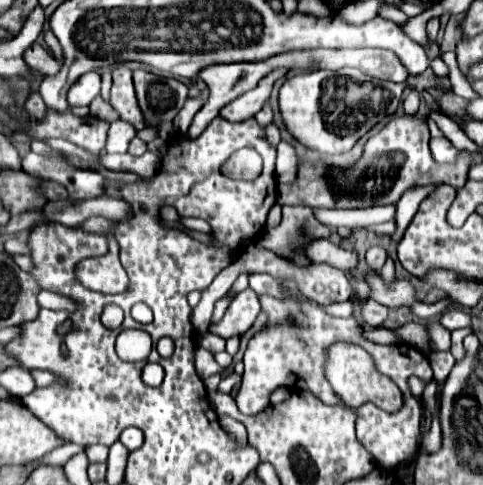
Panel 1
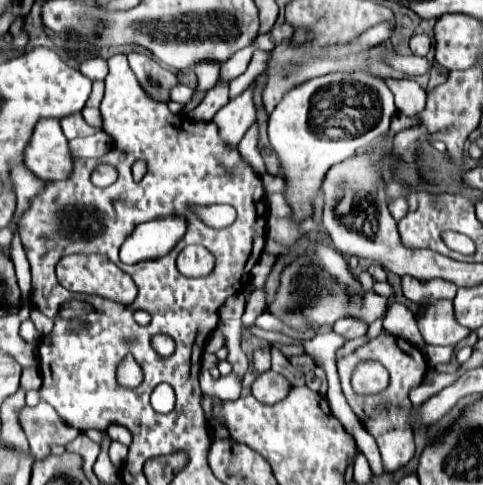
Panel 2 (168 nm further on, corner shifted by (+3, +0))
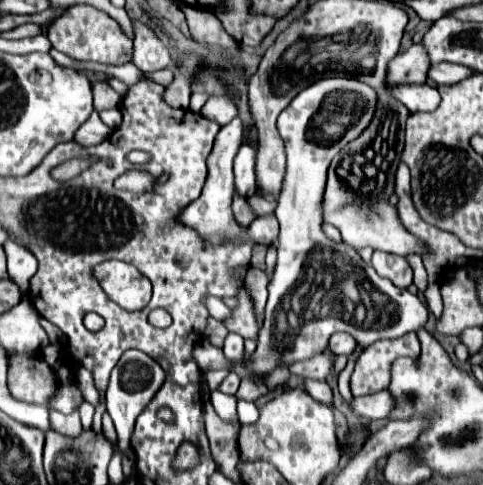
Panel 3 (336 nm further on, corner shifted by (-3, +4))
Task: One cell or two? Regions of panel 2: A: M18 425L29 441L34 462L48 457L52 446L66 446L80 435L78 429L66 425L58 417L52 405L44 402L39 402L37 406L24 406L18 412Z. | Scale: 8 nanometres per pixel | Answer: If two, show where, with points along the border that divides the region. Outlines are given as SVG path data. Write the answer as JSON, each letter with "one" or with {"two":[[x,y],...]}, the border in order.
{"A":"one"}

